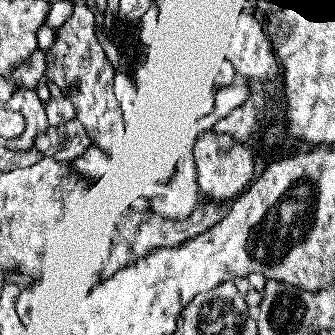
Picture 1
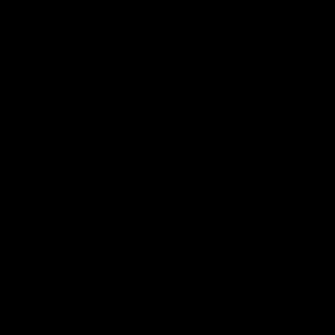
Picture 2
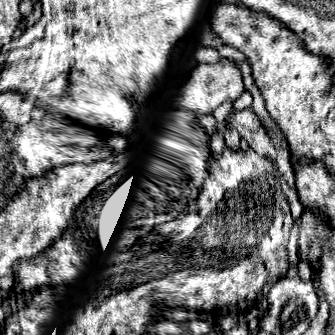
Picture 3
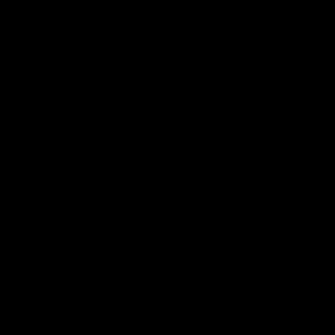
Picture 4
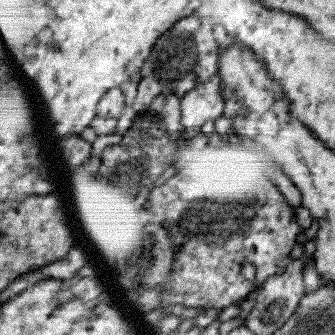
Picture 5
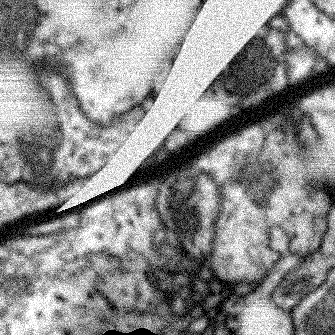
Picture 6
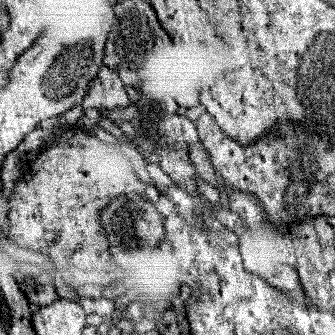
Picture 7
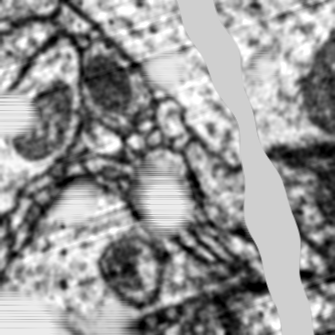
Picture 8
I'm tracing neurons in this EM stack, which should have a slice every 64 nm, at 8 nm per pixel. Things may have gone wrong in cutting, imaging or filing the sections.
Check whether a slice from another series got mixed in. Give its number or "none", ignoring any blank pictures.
1

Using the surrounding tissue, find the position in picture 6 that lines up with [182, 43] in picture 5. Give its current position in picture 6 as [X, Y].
[259, 49]

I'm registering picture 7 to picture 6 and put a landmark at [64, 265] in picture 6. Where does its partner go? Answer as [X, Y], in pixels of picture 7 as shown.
[249, 310]

